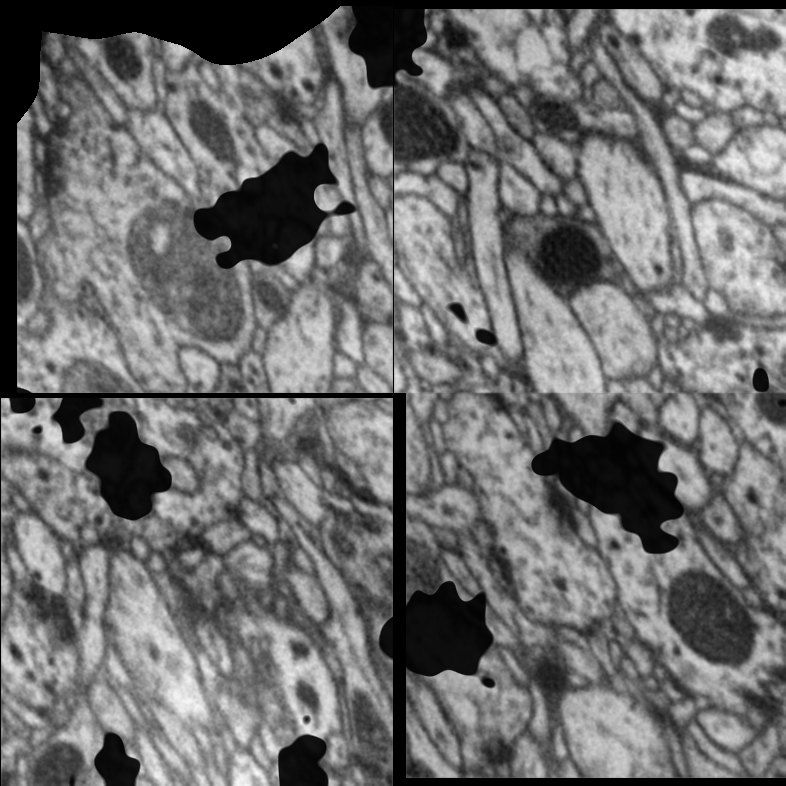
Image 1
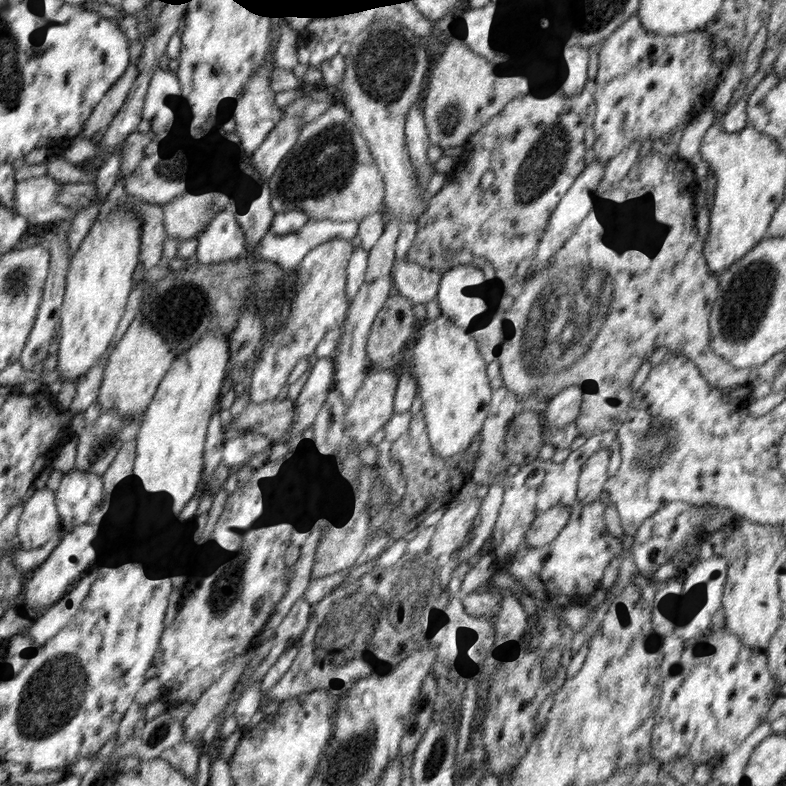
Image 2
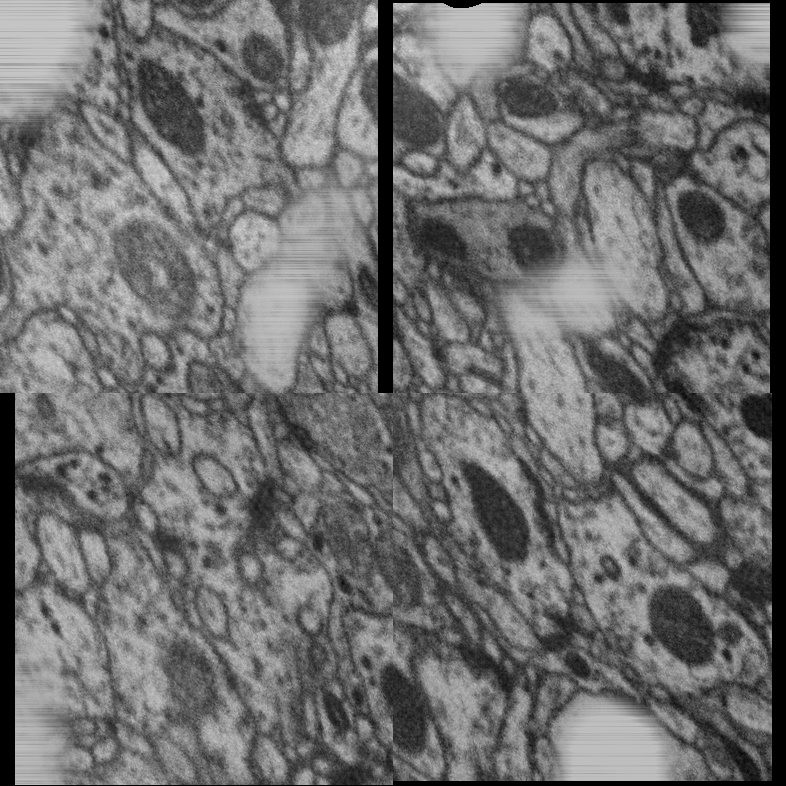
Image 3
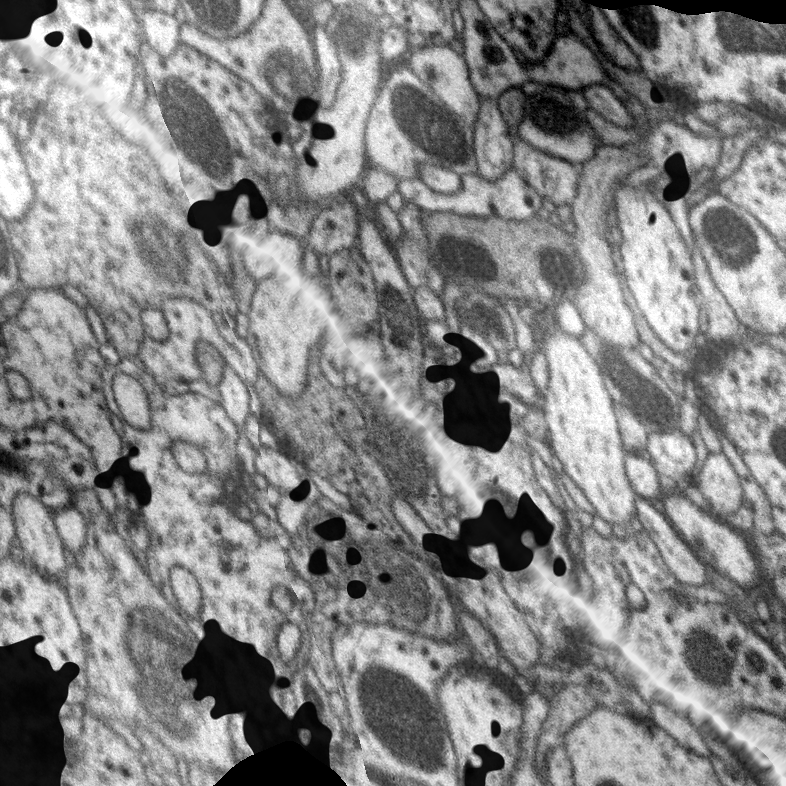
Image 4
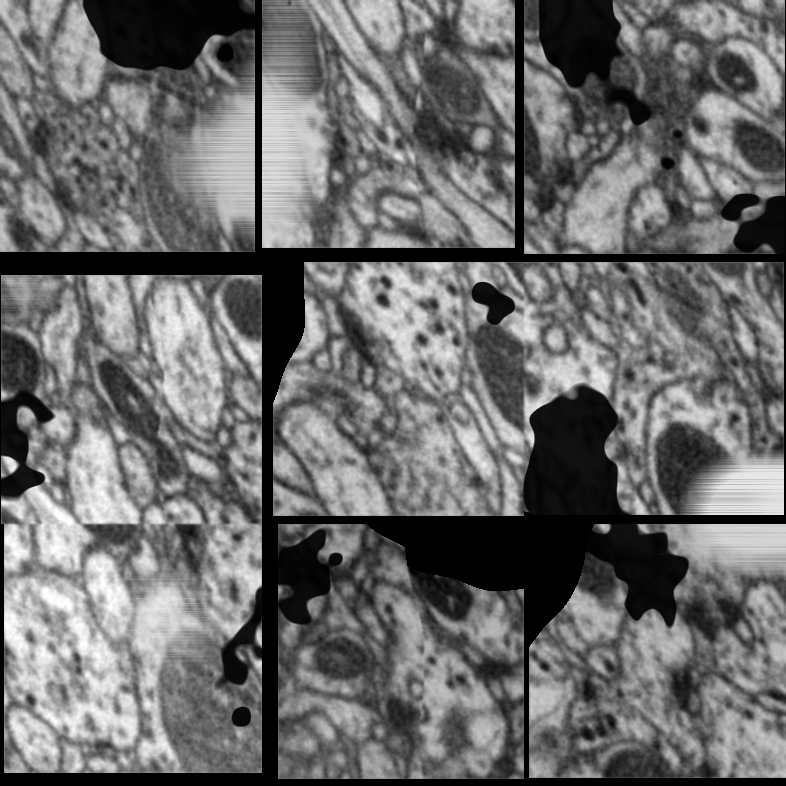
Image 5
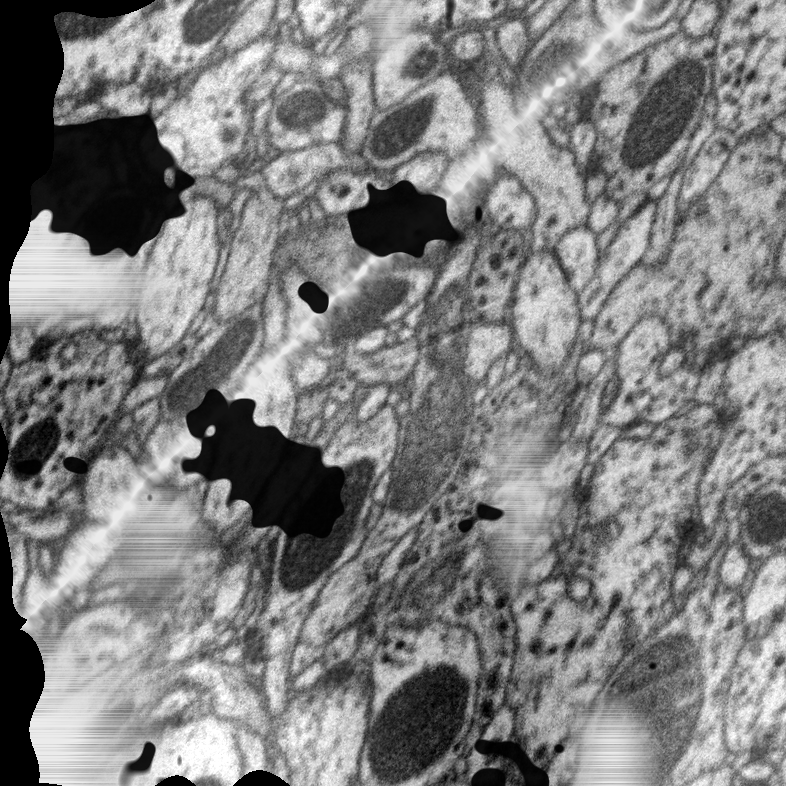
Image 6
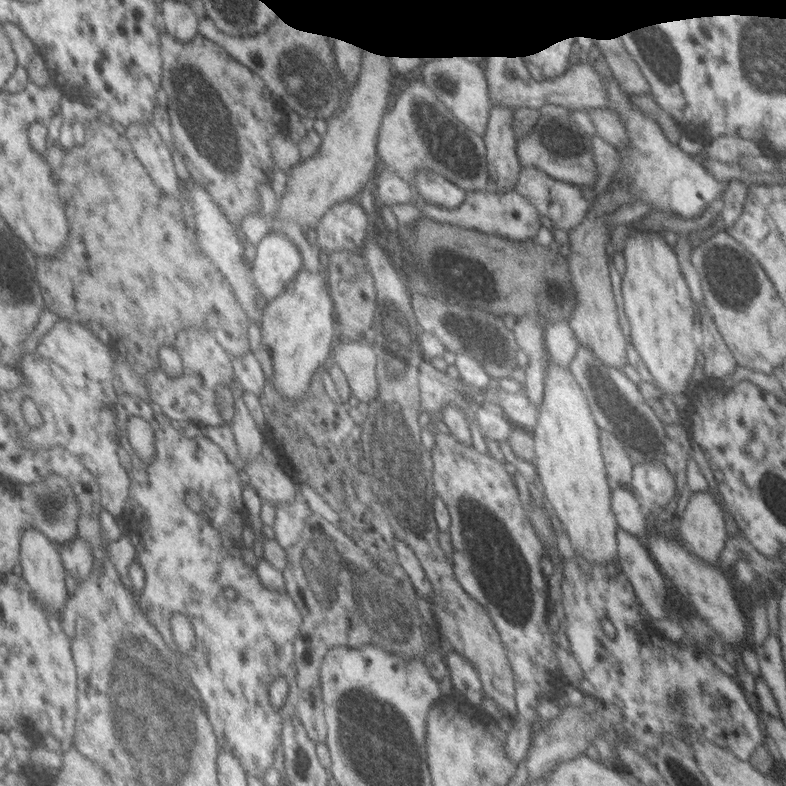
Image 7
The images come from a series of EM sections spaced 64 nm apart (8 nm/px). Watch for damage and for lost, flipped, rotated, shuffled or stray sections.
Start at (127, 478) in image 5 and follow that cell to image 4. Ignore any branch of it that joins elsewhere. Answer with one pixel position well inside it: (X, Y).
(634, 437)

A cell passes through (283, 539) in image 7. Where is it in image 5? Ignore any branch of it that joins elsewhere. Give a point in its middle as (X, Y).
(69, 247)

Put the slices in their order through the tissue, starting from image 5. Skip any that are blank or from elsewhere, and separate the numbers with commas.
5, 6, 7, 4, 3, 2, 1

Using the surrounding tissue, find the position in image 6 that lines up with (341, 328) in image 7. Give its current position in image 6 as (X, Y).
(502, 312)

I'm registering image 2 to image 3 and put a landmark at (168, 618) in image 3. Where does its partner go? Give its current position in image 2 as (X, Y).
(595, 668)

